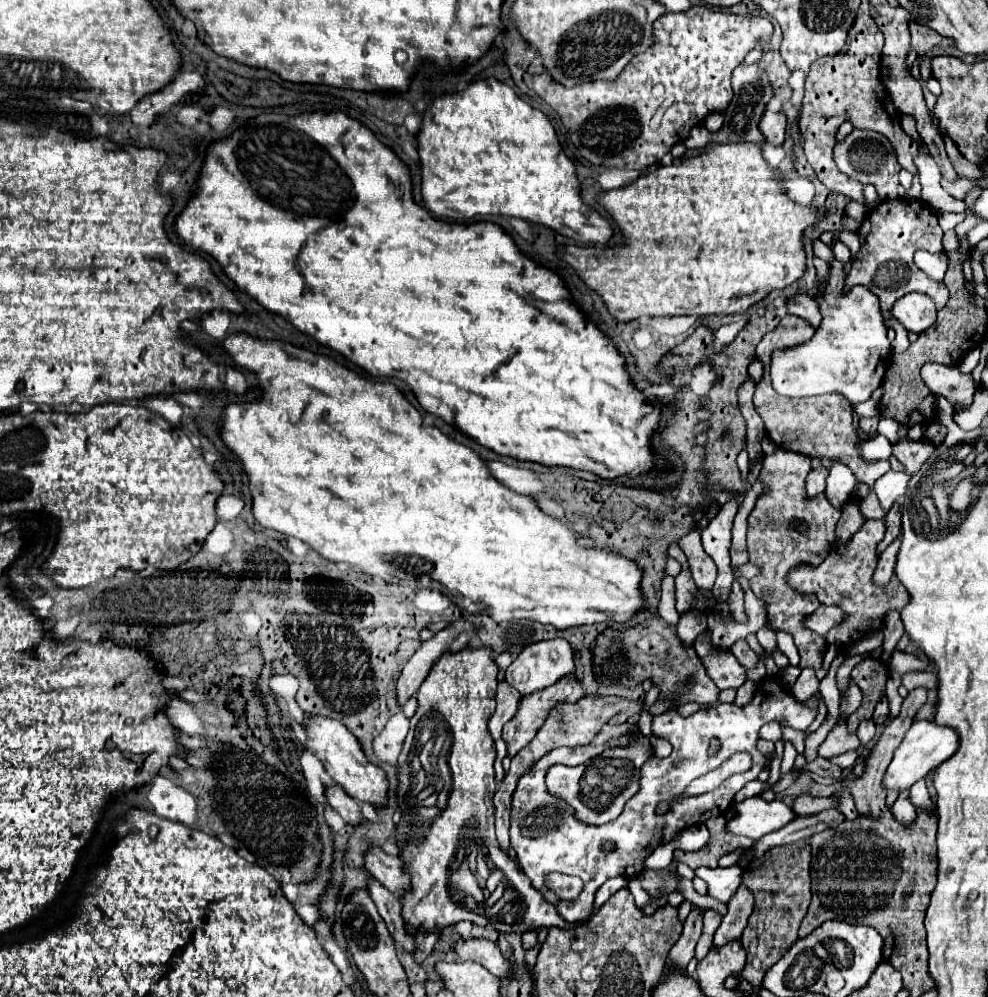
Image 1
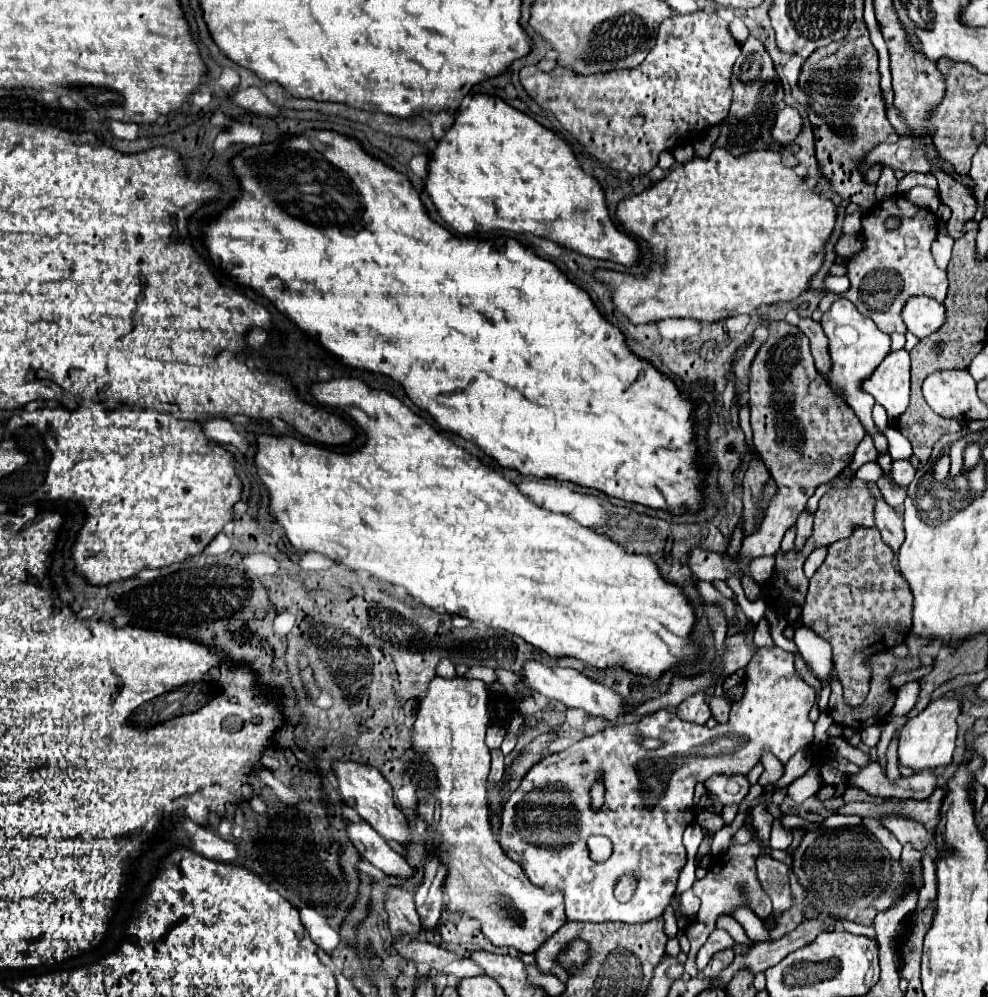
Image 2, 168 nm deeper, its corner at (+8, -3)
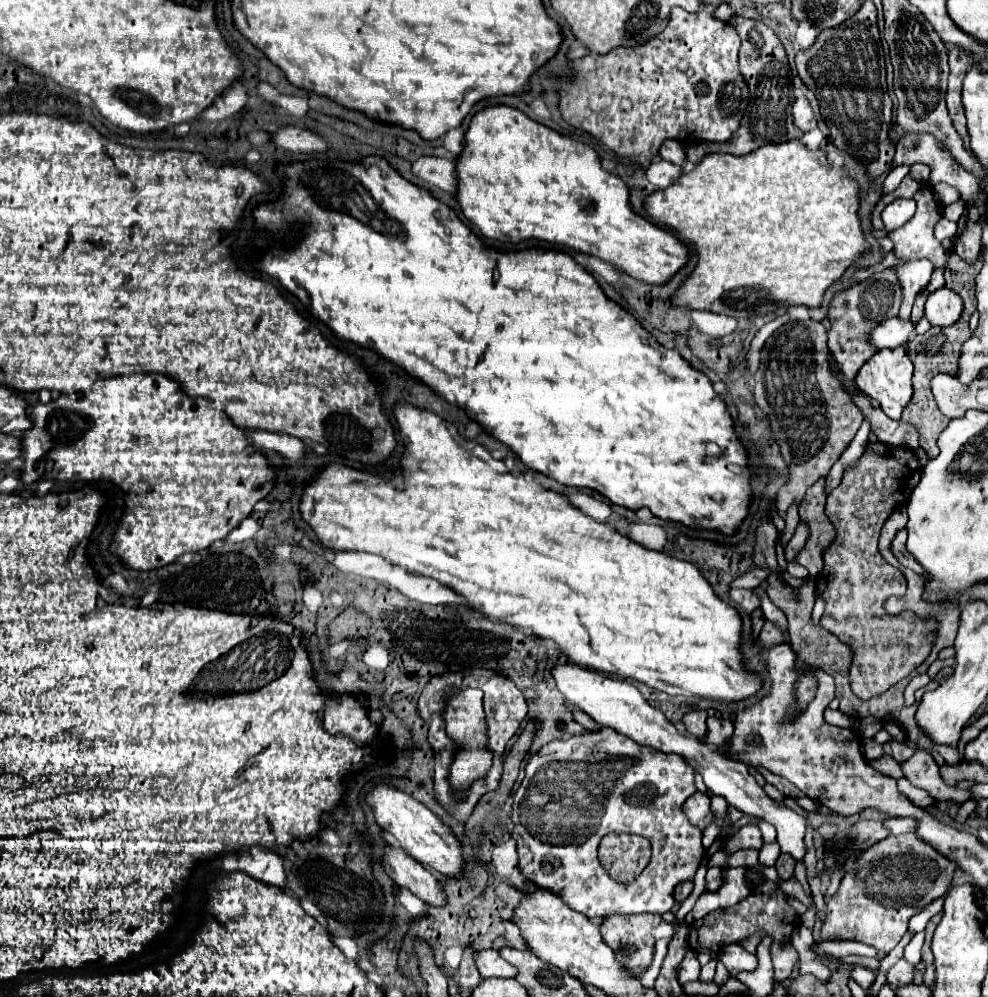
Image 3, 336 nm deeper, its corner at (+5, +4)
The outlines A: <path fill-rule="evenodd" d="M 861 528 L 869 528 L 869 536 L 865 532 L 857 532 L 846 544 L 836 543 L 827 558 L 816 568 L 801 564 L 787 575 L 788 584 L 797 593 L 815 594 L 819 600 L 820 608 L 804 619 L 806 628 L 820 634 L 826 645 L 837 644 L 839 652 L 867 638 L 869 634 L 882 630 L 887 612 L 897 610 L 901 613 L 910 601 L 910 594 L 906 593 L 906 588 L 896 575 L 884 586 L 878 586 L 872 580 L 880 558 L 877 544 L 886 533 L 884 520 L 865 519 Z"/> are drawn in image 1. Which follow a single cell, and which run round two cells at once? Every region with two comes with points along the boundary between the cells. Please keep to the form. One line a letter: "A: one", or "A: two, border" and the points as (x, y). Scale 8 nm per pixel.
A: two, border (820, 606), (835, 605), (842, 613), (840, 623), (832, 627), (822, 637)

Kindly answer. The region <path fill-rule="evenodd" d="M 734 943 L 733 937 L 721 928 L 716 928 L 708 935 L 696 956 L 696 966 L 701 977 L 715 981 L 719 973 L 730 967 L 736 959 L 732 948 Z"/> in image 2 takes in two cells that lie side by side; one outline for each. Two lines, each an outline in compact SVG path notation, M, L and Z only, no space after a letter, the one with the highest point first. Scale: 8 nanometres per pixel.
M716 928L708 935L707 941L705 944L699 948L699 952L697 952L696 956L696 966L698 972L701 974L703 969L707 964L709 964L709 960L711 960L711 956L718 951L724 951L727 948L732 948L735 941L733 937L727 931L722 930L721 928Z
M733 948L718 951L718 953L711 956L709 964L705 966L703 972L700 974L701 977L715 981L715 979L717 979L720 975L719 973L726 970L727 967L730 967L730 965L734 962L734 959L736 959L736 955L733 952Z

